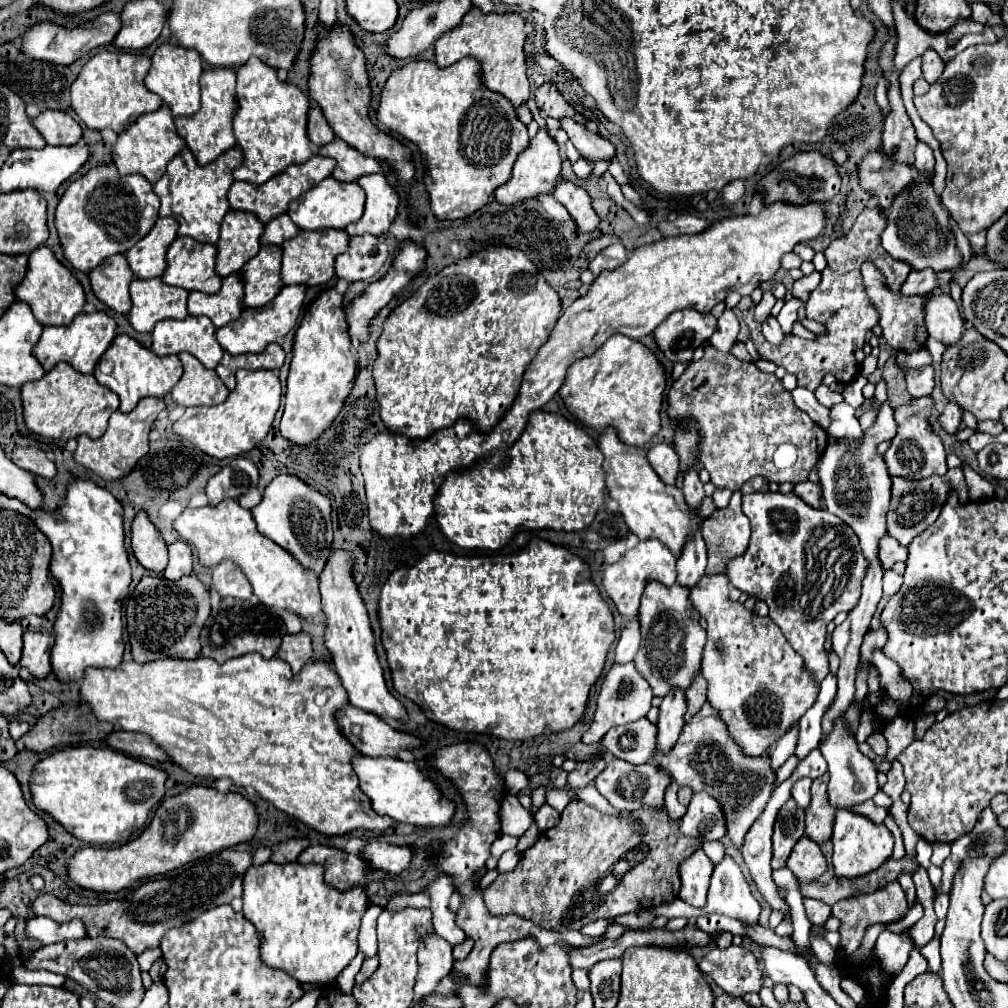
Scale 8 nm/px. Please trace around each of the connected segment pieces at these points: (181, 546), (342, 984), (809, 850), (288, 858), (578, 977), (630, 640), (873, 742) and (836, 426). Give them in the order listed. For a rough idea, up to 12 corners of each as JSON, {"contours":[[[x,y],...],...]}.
{"contours":[[[169,544],[169,564],[163,576],[177,580],[191,574],[191,546]],[[363,952],[337,976],[341,994],[351,994],[355,986],[355,974],[359,972]],[[801,838],[787,858],[799,882],[827,870],[820,846]],[[293,838],[273,848],[271,860],[289,864],[309,846],[307,838]],[[575,969],[572,979],[578,990],[589,990],[588,971]],[[639,622],[621,630],[615,664],[627,664],[639,646]],[[873,732],[867,744],[879,758],[887,754],[887,740],[881,732]],[[849,404],[829,410],[827,434],[859,442],[863,430]]]}

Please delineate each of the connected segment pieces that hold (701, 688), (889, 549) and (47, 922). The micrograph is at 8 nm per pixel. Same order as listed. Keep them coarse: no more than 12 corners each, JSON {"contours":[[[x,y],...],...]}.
{"contours":[[[699,674],[685,692],[685,722],[693,718],[707,700],[705,678]],[[885,534],[879,542],[879,562],[889,570],[905,562],[907,550]],[[79,918],[55,922],[27,920],[27,934],[41,944],[87,936]]]}

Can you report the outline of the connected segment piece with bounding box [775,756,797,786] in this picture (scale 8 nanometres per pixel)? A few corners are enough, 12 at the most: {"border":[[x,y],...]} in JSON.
{"border":[[791,756],[779,770],[777,770],[777,782],[785,782],[795,766],[797,760]]}

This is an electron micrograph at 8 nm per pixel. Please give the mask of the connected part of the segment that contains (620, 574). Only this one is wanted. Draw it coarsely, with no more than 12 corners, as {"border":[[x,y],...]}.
{"border":[[645,540],[605,568],[603,586],[625,620],[645,586],[673,586],[673,554]]}

